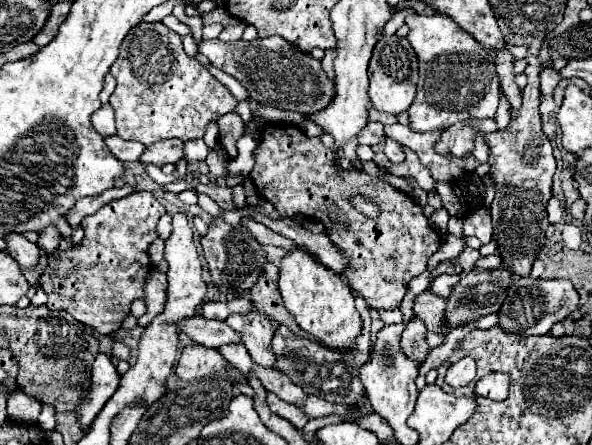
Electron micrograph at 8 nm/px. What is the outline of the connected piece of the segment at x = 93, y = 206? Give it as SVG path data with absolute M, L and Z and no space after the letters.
M126 184L126 186L122 186L122 188L108 188L108 190L100 192L100 194L86 196L84 200L78 200L78 202L66 212L64 218L66 218L66 222L70 224L70 228L76 230L78 224L80 224L80 220L82 220L84 216L96 212L98 208L102 208L104 204L108 204L108 202L112 202L112 200L116 200L116 198L124 198L124 196L132 194L132 192L136 192L136 186Z

